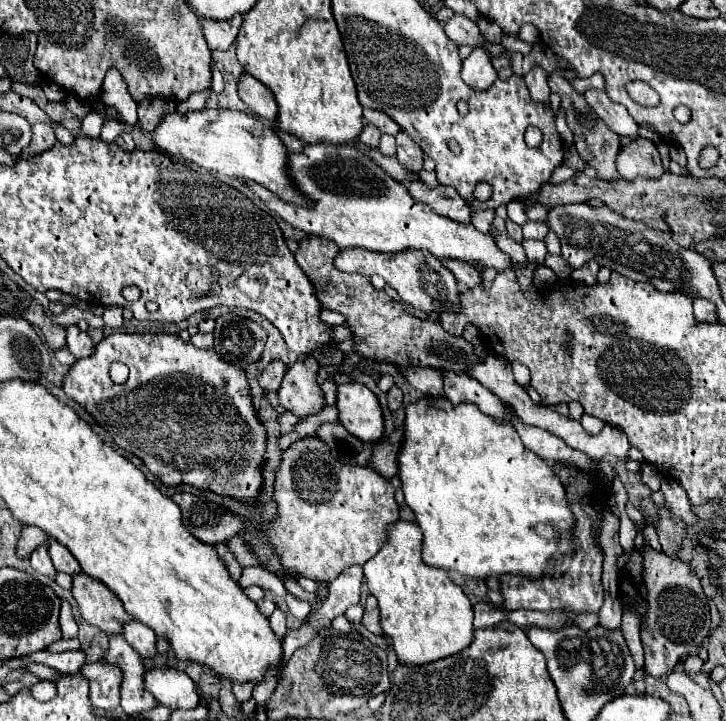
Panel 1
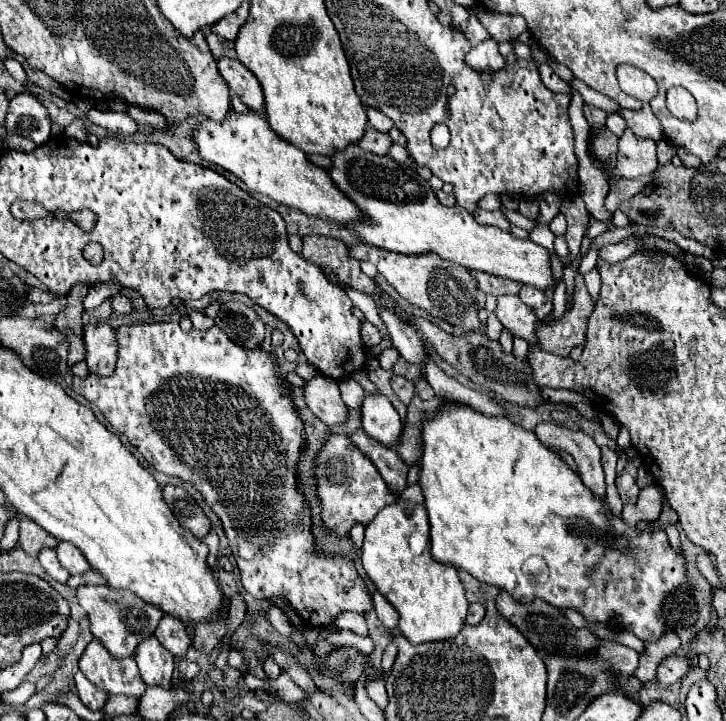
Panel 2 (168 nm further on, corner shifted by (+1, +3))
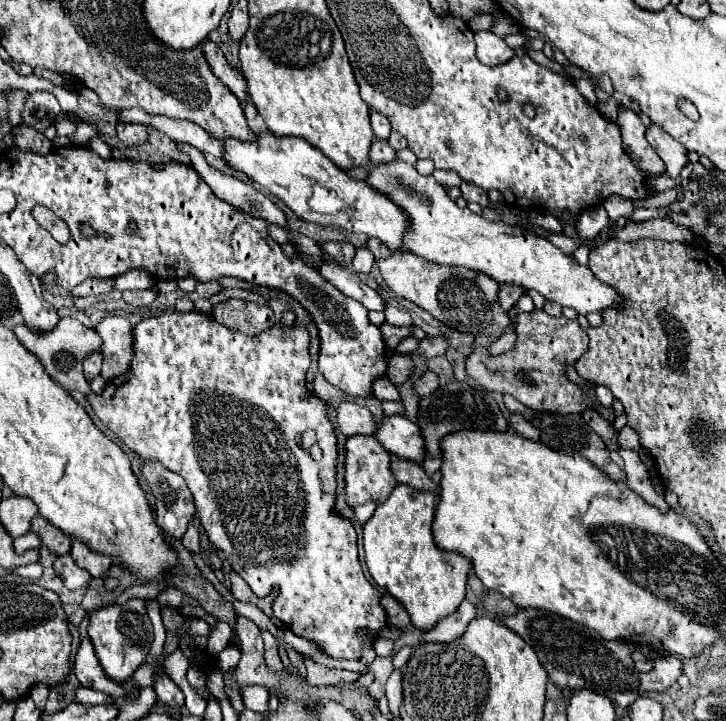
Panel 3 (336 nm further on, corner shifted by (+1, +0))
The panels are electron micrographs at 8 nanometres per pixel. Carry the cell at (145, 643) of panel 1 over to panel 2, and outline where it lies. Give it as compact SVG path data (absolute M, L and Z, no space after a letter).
M152 635L136 647L134 655L140 675L146 685L160 685L170 687L172 685L172 671L174 671L174 657L170 651L166 651L160 641Z

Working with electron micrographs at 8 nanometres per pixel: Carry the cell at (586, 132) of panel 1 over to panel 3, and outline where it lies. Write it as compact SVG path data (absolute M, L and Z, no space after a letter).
M578 78L574 84L590 104L596 104L596 92L594 92L594 86L592 86L592 82L588 78Z

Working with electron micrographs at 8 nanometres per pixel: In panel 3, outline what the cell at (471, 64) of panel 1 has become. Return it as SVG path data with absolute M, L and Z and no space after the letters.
M476 32L476 56L486 66L500 66L514 56L514 50L494 32Z

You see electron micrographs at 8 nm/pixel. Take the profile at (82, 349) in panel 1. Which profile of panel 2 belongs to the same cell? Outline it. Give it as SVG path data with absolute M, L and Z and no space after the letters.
M108 323L84 325L84 349L88 369L96 375L112 375L116 365L116 337Z

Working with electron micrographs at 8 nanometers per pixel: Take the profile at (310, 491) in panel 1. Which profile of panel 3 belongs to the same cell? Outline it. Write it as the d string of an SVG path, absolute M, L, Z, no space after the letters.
M350 436L346 442L346 496L348 504L354 508L368 500L376 500L378 504L388 498L394 490L396 480L390 472L390 452L374 436Z

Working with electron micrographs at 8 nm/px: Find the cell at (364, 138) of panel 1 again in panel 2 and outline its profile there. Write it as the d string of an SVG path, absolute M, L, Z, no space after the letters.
M366 127L366 133L364 133L364 137L360 139L358 145L360 145L362 149L370 151L370 153L386 155L386 151L388 151L390 145L392 145L392 139L390 139L388 133L380 133L380 131L372 129L372 127Z

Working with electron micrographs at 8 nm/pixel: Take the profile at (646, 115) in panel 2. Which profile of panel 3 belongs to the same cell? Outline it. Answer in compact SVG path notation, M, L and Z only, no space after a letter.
M656 124L646 130L646 138L652 144L652 148L658 152L658 156L664 160L668 176L670 178L678 178L680 170L688 164L688 152L686 152L686 148L678 140L670 138L670 134L666 134Z

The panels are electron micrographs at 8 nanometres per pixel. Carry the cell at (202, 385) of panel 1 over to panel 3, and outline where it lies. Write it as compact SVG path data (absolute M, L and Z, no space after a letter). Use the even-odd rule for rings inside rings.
M192 310L192 312L164 312L162 316L142 320L134 326L134 358L130 364L130 370L122 374L120 378L114 378L108 382L102 394L90 394L88 400L96 412L96 416L102 420L102 424L112 430L128 448L132 448L140 458L146 460L158 460L168 470L180 474L192 496L196 506L196 518L200 520L206 536L210 542L226 554L226 560L232 564L232 568L244 578L244 582L252 588L252 592L258 598L264 598L270 594L274 586L280 588L278 598L272 602L274 616L290 626L296 636L312 640L326 656L330 658L346 658L346 660L358 660L362 656L362 646L370 644L372 638L388 624L386 610L380 606L382 594L366 580L360 560L358 560L358 548L356 548L356 530L348 518L342 518L336 514L336 462L338 462L338 450L336 450L336 434L334 426L328 420L328 408L326 402L314 396L306 388L306 372L310 368L310 334L306 326L272 326L258 336L246 336L242 332L234 332L222 324L218 324L210 314ZM360 630L366 630L366 636L360 636Z

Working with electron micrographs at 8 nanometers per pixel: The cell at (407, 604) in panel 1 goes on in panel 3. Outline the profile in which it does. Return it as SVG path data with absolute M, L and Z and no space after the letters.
M398 484L392 494L376 508L370 520L364 524L364 550L366 550L366 566L376 580L378 586L384 586L388 594L402 602L408 610L412 624L420 630L432 628L440 618L452 614L456 606L464 600L464 588L468 580L468 572L472 570L472 562L468 558L460 558L460 554L452 554L448 550L440 550L432 538L432 518L436 512L436 498L432 492L414 490L406 484Z

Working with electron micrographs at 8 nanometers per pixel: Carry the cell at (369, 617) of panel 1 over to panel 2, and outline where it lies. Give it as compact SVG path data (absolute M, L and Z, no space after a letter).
M378 591L372 593L372 603L374 603L374 611L376 611L378 619L382 621L382 625L386 629L394 629L398 623L398 613L392 609L392 605Z

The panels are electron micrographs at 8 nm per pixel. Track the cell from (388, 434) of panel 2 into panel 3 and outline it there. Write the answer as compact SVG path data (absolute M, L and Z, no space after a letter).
M386 416L376 430L376 438L390 454L398 458L412 460L418 464L422 464L426 458L420 428L406 416Z

